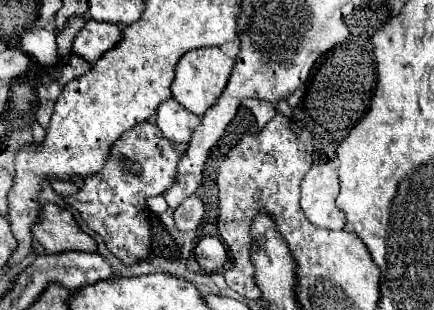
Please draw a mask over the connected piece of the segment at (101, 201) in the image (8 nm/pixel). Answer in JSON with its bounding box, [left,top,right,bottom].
[66,122,188,264]

